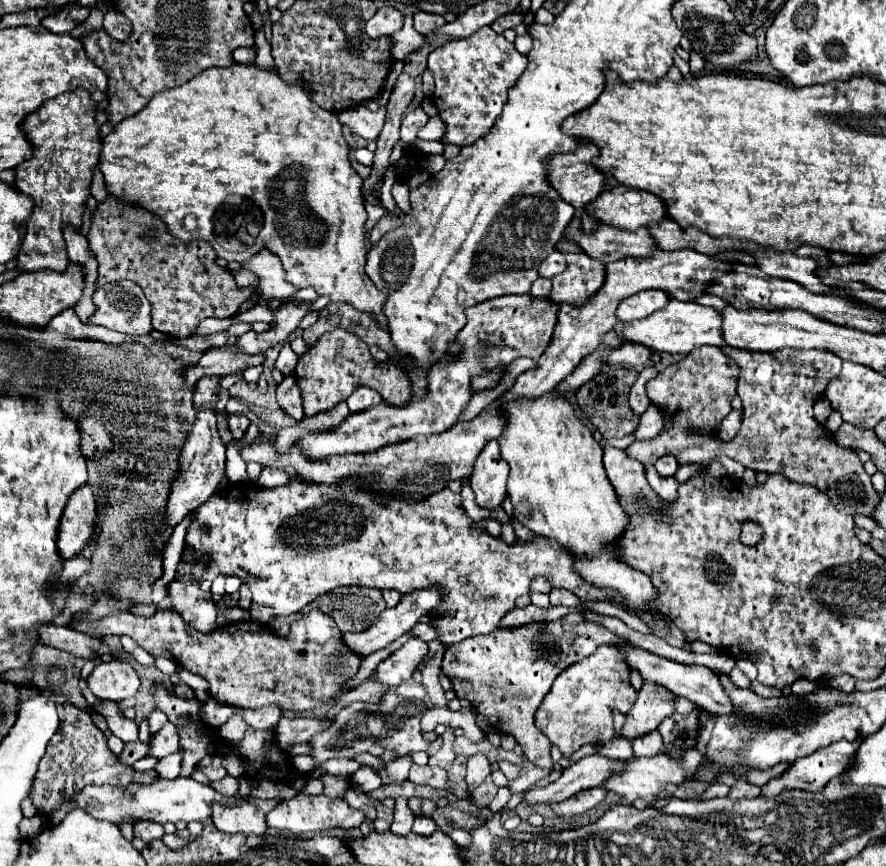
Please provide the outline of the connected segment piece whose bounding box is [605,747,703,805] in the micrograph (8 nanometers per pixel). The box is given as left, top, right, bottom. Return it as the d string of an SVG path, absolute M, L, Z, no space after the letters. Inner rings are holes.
M695 747L693 749L687 749L679 759L673 759L673 757L667 757L663 753L655 755L655 757L633 757L627 761L627 769L623 771L623 775L619 777L613 777L609 783L607 783L607 791L615 791L619 793L621 797L627 799L627 803L633 803L635 799L643 799L647 801L649 805L659 799L661 791L667 787L667 785L683 785L687 779L695 777L699 765L703 761L703 753L699 753Z

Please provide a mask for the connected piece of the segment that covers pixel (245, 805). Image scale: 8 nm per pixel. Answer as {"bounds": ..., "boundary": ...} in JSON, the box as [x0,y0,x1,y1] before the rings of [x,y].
{"bounds":[211,799,267,835],"boundary":[[[247,799],[237,801],[235,805],[221,805],[221,803],[211,805],[211,819],[221,833],[263,835],[267,831],[265,813]]]}

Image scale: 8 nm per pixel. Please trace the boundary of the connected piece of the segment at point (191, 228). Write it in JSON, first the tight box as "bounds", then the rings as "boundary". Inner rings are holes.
{"bounds":[99,63,387,331],"boundary":[[[233,63],[231,67],[205,69],[195,79],[191,79],[191,81],[179,85],[179,87],[155,93],[153,99],[147,103],[147,107],[143,107],[139,113],[135,113],[127,119],[123,119],[121,123],[117,123],[113,127],[113,131],[103,137],[101,155],[99,155],[99,169],[103,173],[105,187],[113,197],[117,197],[123,203],[141,207],[141,209],[157,215],[165,223],[167,231],[173,237],[177,237],[179,241],[191,243],[195,239],[203,239],[203,241],[211,243],[211,247],[215,249],[215,253],[221,259],[239,261],[239,263],[249,261],[255,253],[267,249],[281,259],[283,269],[287,273],[287,281],[291,285],[295,285],[297,289],[313,287],[317,295],[327,295],[327,297],[331,297],[331,301],[343,301],[343,303],[349,303],[353,309],[357,309],[361,313],[371,313],[375,317],[377,325],[383,331],[387,331],[387,317],[383,315],[383,303],[387,301],[387,295],[383,291],[379,291],[369,281],[369,277],[365,275],[365,255],[367,255],[367,251],[365,251],[365,221],[367,221],[367,211],[363,207],[363,193],[361,193],[363,179],[353,171],[353,167],[349,163],[349,157],[347,157],[349,147],[343,139],[341,127],[343,125],[337,121],[337,115],[327,113],[325,109],[315,105],[307,97],[307,89],[303,89],[303,85],[287,85],[273,71],[261,71],[255,65]]]}

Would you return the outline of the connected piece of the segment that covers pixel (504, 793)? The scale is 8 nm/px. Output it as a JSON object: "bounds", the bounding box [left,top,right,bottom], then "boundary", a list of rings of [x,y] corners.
{"bounds":[489,787,511,813],"boundary":[[[501,787],[499,789],[499,793],[495,795],[495,799],[491,801],[491,805],[489,805],[489,809],[493,811],[493,813],[499,813],[505,805],[507,805],[507,801],[509,801],[509,797],[511,797],[511,793],[509,793],[509,789],[505,789],[505,787]]]}

